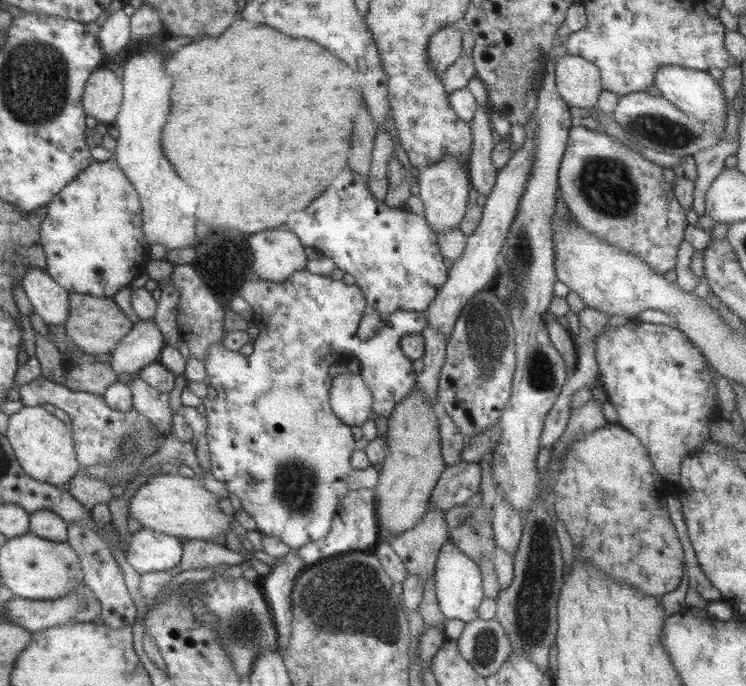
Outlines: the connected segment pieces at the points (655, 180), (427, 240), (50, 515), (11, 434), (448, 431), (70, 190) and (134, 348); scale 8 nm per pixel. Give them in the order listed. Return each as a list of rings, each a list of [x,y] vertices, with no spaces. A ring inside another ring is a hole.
[[[573,123],[568,132],[565,147],[558,168],[558,187],[561,200],[565,202],[570,216],[581,226],[599,238],[603,243],[626,251],[639,258],[651,271],[664,275],[674,270],[678,247],[684,240],[683,228],[686,226],[686,210],[673,194],[671,167],[664,168],[641,156],[641,158],[605,158],[605,132],[596,132]]]
[[[343,168],[339,176],[319,194],[307,208],[291,212],[287,222],[291,233],[299,238],[302,246],[310,247],[322,257],[329,258],[334,266],[355,279],[355,285],[362,291],[366,308],[355,334],[368,339],[379,332],[379,327],[393,312],[411,310],[426,312],[429,304],[447,281],[447,263],[443,263],[436,243],[436,234],[425,221],[423,214],[405,211],[402,207],[391,208],[384,200],[375,199],[363,177]]]
[[[50,509],[28,513],[28,532],[53,542],[66,542],[67,524]]]
[[[42,405],[25,406],[8,416],[5,437],[13,449],[15,458],[28,477],[39,482],[60,486],[69,482],[80,470],[75,459],[75,449],[69,424],[49,414]]]
[[[435,404],[433,410],[435,410],[435,416],[437,416],[441,454],[444,464],[445,466],[457,464],[461,461],[461,449],[465,445],[463,434],[459,433],[457,425],[451,421],[451,417],[443,411],[439,404]]]
[[[113,156],[103,162],[92,160],[55,194],[45,208],[39,237],[46,257],[46,274],[68,293],[112,298],[118,290],[129,286],[133,278],[144,273],[148,245],[141,230],[139,200]]]
[[[139,321],[132,324],[129,332],[110,352],[111,361],[107,362],[115,375],[138,374],[149,362],[158,360],[161,349],[165,346],[163,334],[157,323]]]

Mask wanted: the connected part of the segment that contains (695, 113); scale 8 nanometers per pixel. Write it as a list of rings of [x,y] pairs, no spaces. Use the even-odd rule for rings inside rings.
[[[659,66],[657,72],[653,74],[653,85],[657,87],[660,96],[668,100],[687,115],[691,115],[695,120],[707,122],[711,126],[709,132],[717,134],[723,139],[725,134],[725,125],[723,122],[727,116],[725,111],[725,95],[721,91],[721,85],[715,81],[707,71],[693,70],[681,66]]]

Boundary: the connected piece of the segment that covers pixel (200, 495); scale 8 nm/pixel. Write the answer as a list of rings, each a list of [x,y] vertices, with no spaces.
[[[169,472],[138,486],[127,502],[127,514],[142,529],[155,530],[177,538],[185,536],[188,539],[208,541],[219,533],[226,534],[233,530],[229,516],[220,510],[217,503],[217,497],[202,487],[196,477],[188,478],[177,472]]]

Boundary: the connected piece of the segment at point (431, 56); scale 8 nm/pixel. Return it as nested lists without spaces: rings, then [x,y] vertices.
[[[461,22],[435,31],[427,46],[427,61],[443,83],[443,74],[461,56]]]

